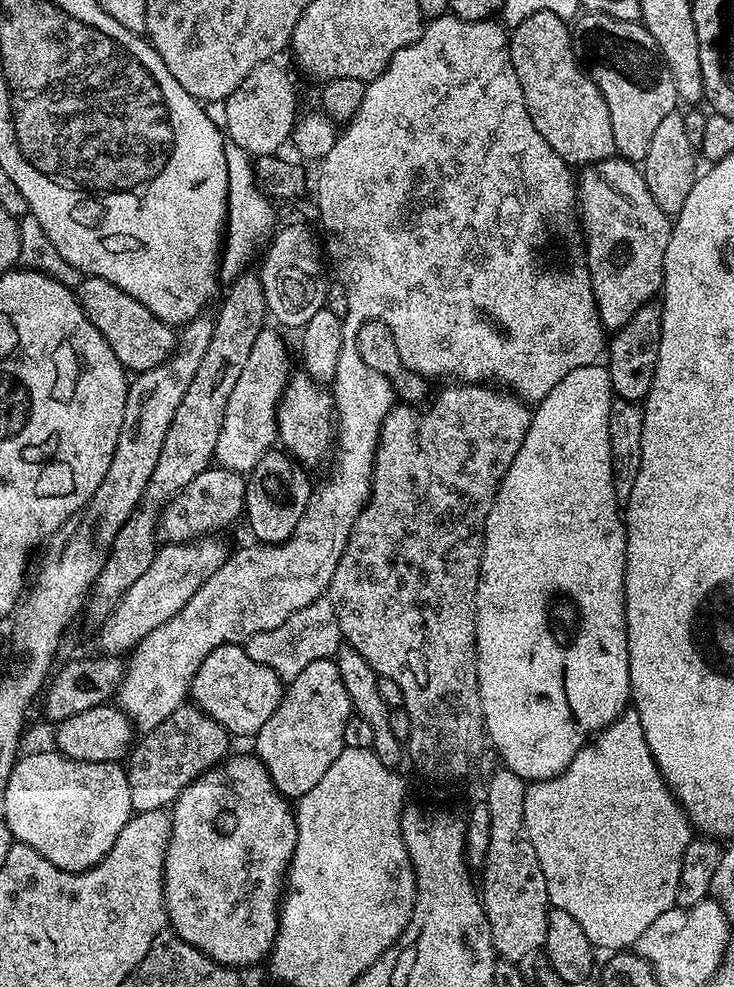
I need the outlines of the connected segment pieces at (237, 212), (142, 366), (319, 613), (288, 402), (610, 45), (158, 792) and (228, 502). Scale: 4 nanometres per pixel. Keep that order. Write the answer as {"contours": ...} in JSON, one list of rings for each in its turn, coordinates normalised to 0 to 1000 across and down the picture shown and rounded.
{"contours":[[[[307,145],[308,188],[311,189],[311,218],[308,234],[302,240],[302,258],[300,260],[298,283],[317,286],[339,275],[343,262],[366,246],[376,227],[376,215],[372,204],[349,187],[349,172],[345,159],[330,148]]],[[[114,280],[109,289],[102,289],[104,301],[109,304],[112,314],[128,330],[150,347],[150,355],[155,355],[155,363],[176,378],[198,377],[229,364],[243,352],[243,340],[236,329],[217,324],[207,315],[188,302],[177,302],[172,294],[161,294],[144,282]]],[[[446,604],[436,605],[411,618],[402,619],[390,630],[372,638],[354,639],[334,649],[332,656],[346,671],[375,679],[386,690],[399,689],[428,670],[454,668],[466,655],[467,644],[460,634],[454,611]]],[[[399,376],[387,392],[381,413],[376,416],[376,437],[386,457],[399,466],[414,472],[433,469],[455,454],[455,410],[451,396],[440,388],[426,386],[416,376]]],[[[813,12],[792,15],[778,30],[785,60],[815,87],[820,99],[826,99],[841,155],[851,162],[876,164],[902,120],[924,109],[918,79],[913,79],[913,71],[891,39],[868,21],[831,18]]],[[[252,715],[237,719],[226,732],[210,736],[210,740],[195,743],[184,751],[183,757],[172,770],[172,781],[174,783],[174,795],[177,796],[177,813],[181,824],[203,823],[217,819],[228,820],[229,815],[234,815],[244,809],[245,802],[251,802],[256,797],[266,795],[272,787],[285,780],[296,777],[294,773],[311,762],[311,750],[313,744],[292,727],[266,715]]],[[[298,472],[281,475],[221,516],[217,546],[230,551],[257,551],[262,547],[293,544],[304,535],[313,534],[322,526],[332,523],[334,501],[335,486],[328,479]]]]}

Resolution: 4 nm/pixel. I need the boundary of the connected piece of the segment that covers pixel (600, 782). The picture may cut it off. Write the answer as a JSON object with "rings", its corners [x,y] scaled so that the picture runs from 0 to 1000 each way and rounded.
{"rings":[[[860,715],[851,717],[847,724],[831,736],[813,742],[782,768],[782,772],[777,772],[777,776],[771,776],[771,780],[766,784],[748,790],[726,790],[715,797],[714,832],[717,841],[722,845],[722,853],[728,857],[728,865],[733,865],[738,886],[744,886],[748,917],[760,922],[771,922],[771,926],[777,926],[777,930],[782,930],[782,934],[787,934],[787,938],[793,938],[793,946],[798,946],[798,950],[804,950],[808,961],[860,961],[869,954],[869,950],[875,950],[875,945],[886,942],[886,937],[901,926],[907,926],[907,922],[921,919],[924,886],[929,886],[929,869],[935,865],[935,857],[946,850],[946,840],[941,831],[932,826],[931,819],[910,799],[910,793],[902,788],[902,784],[886,764],[886,756],[880,756],[880,748],[875,744],[875,730],[869,728],[865,717]]]}

